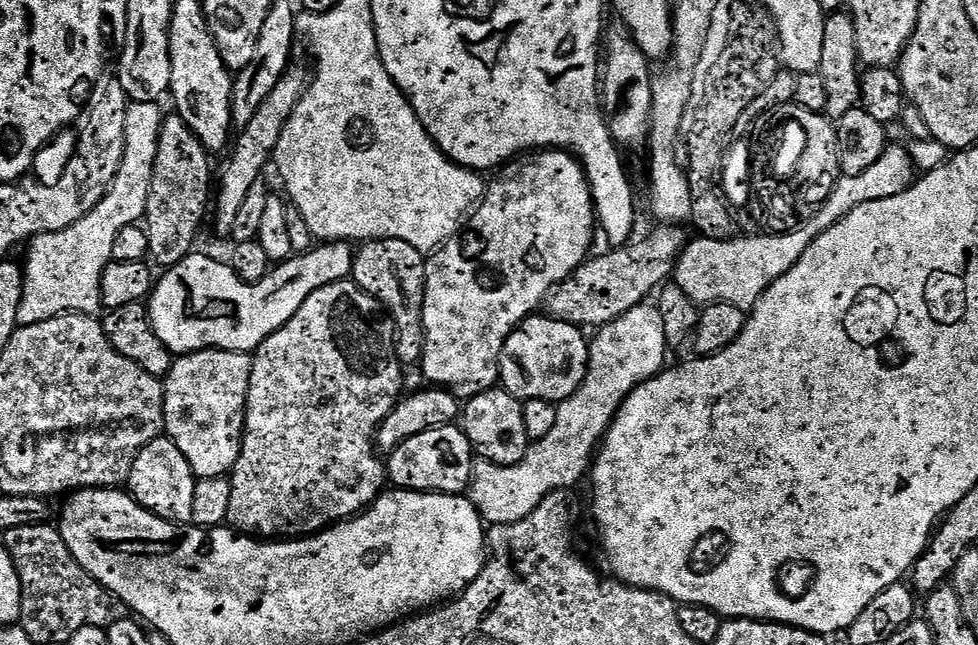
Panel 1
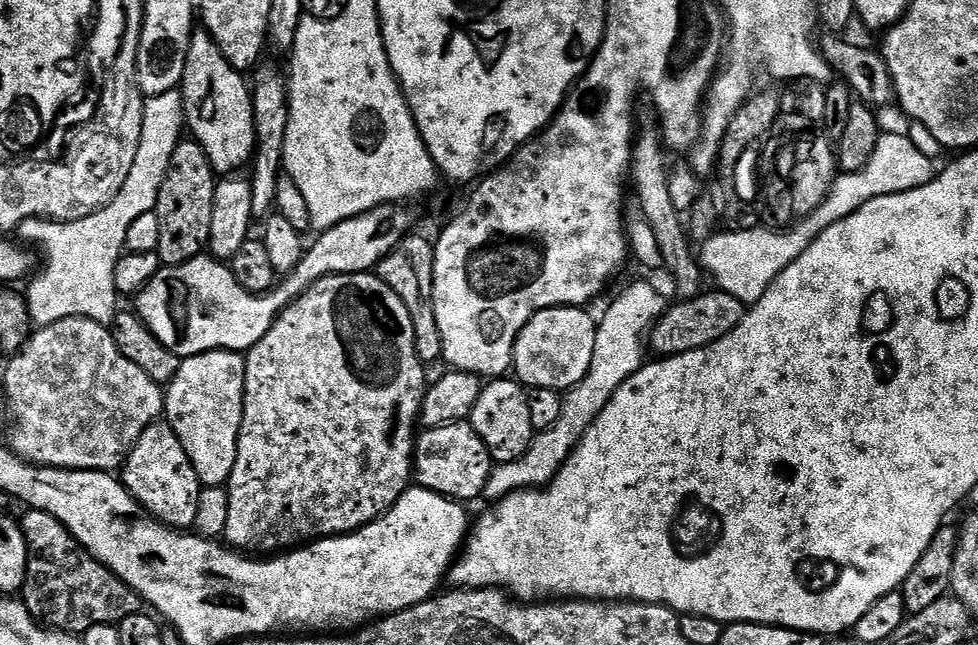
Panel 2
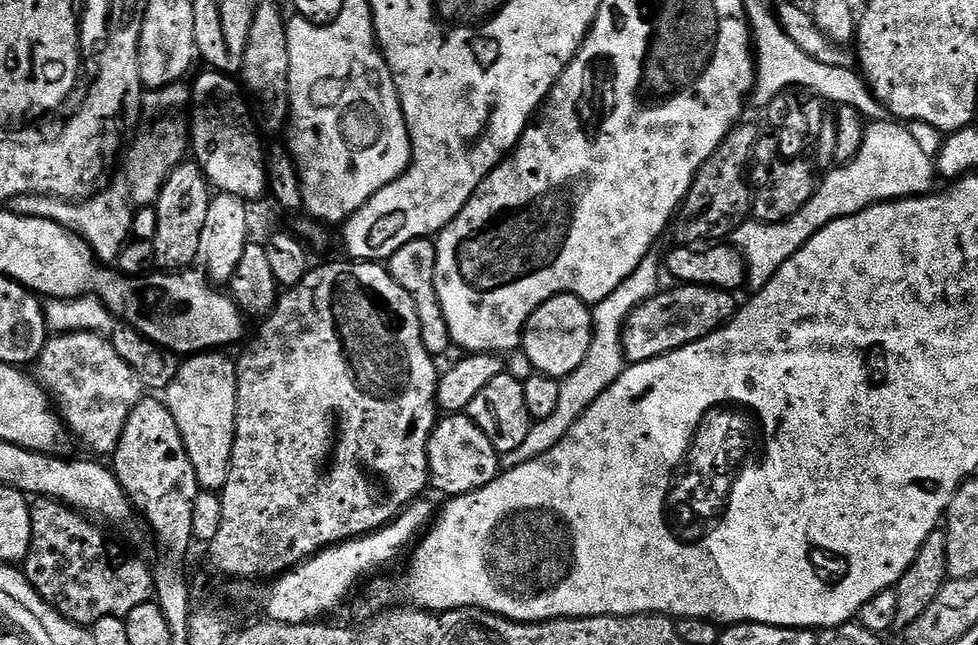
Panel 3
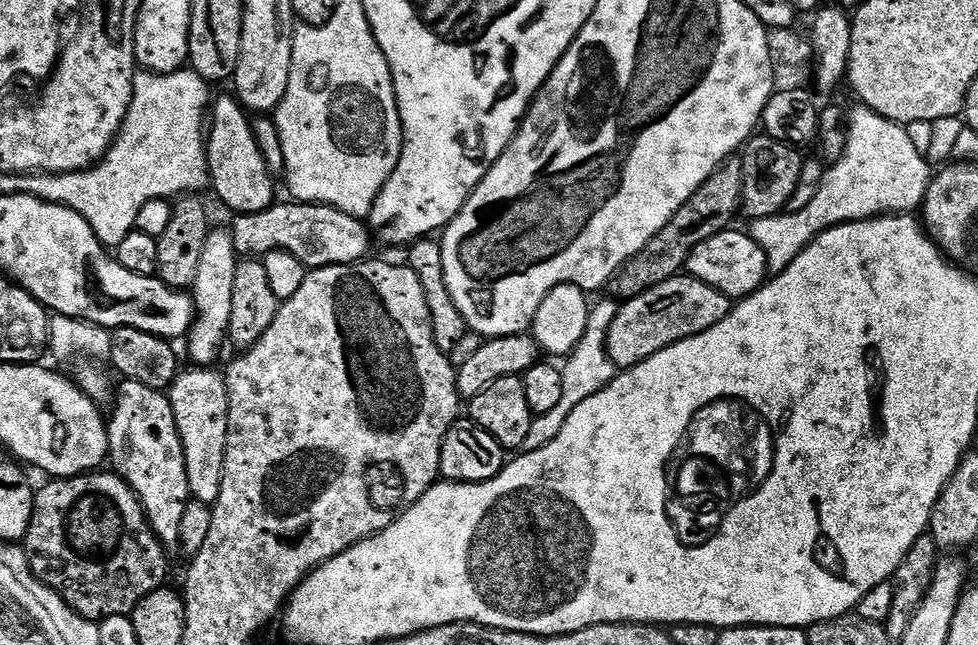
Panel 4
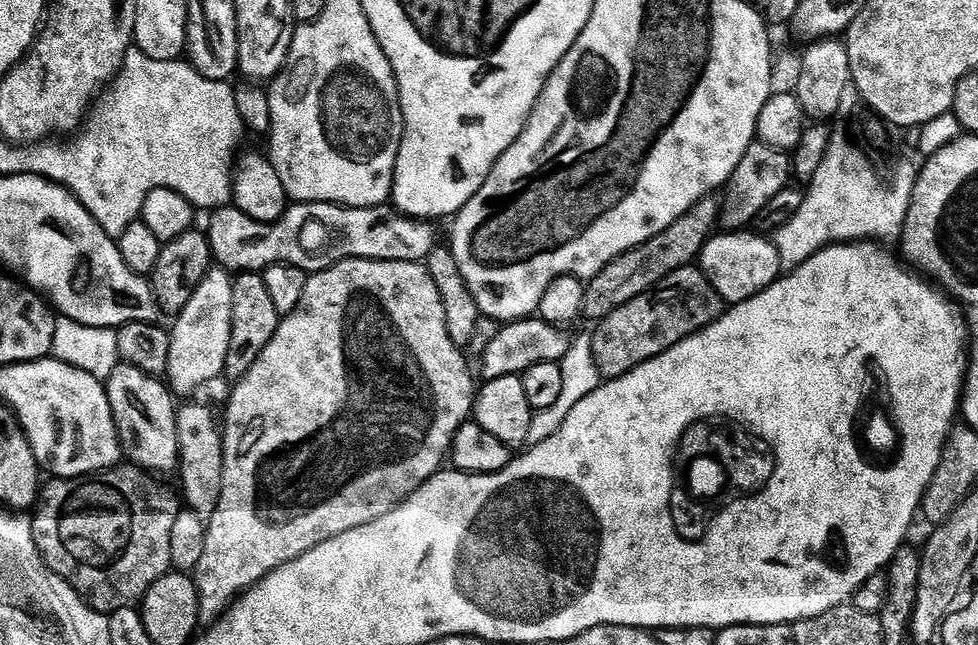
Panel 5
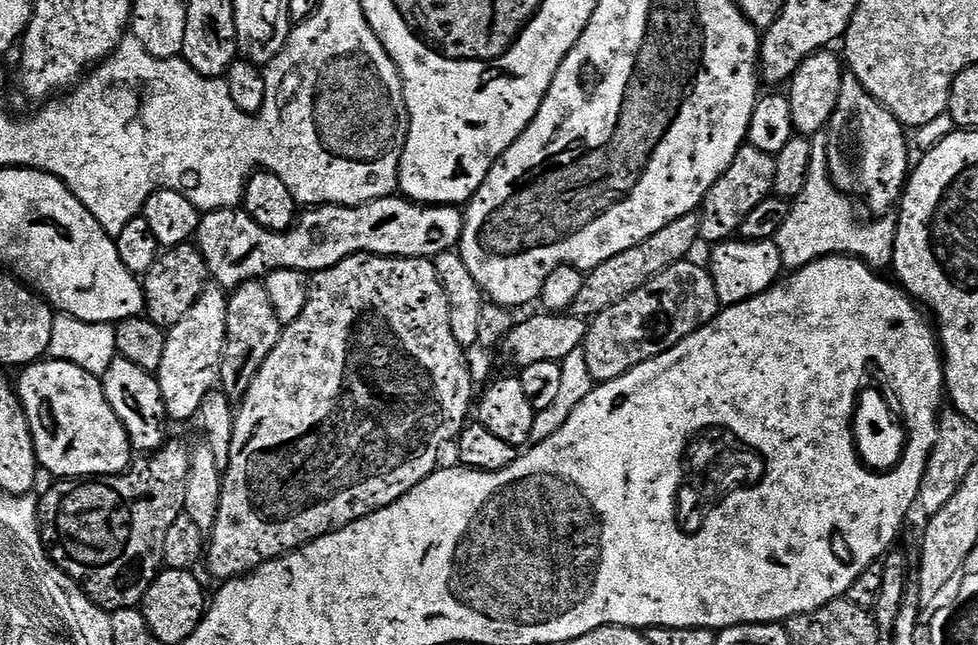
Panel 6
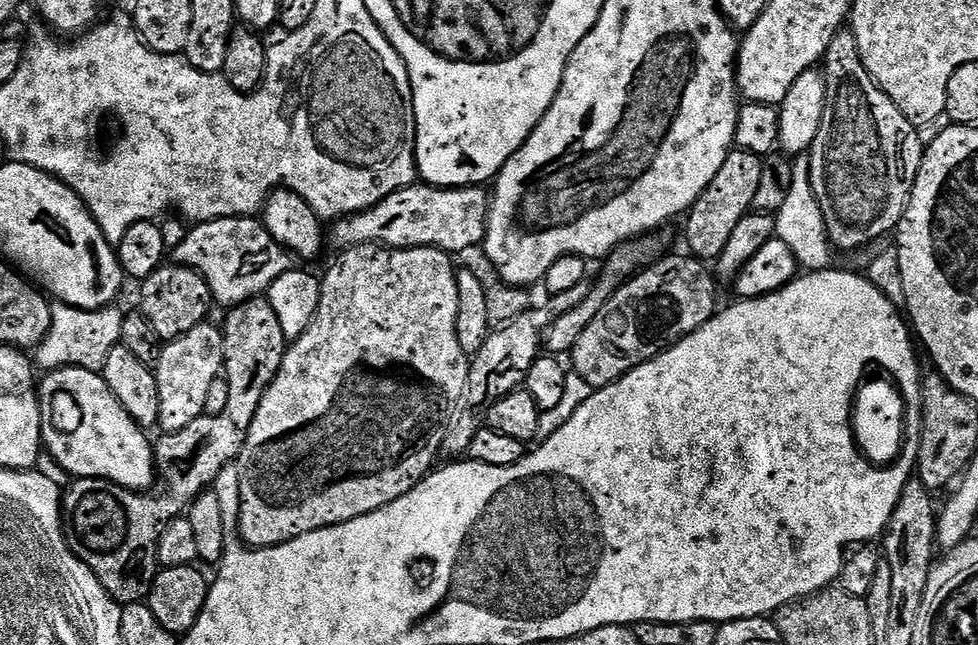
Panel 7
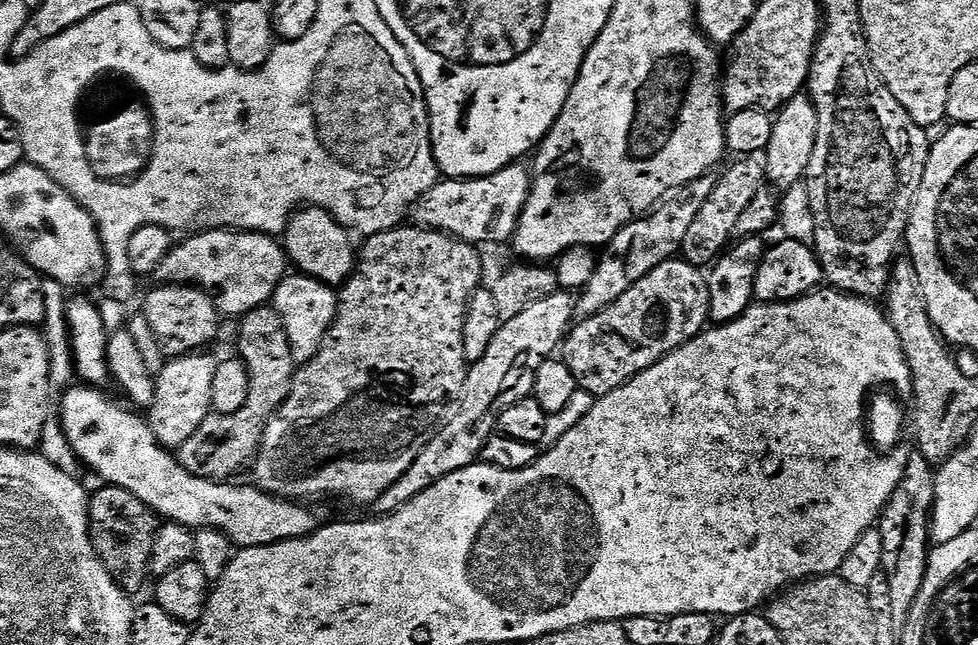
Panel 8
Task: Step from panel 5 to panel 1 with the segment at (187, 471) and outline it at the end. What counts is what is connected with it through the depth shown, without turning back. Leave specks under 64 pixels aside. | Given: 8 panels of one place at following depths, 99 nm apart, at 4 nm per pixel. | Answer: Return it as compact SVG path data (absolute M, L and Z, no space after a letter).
M208 349L177 357L163 381L166 435L178 446L178 450L182 450L182 454L186 454L186 462L190 462L192 473L199 479L227 477L236 467L244 441L244 414L248 410L251 373L252 356L249 353Z

